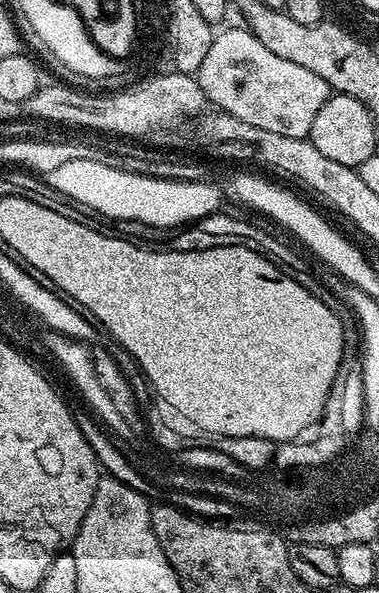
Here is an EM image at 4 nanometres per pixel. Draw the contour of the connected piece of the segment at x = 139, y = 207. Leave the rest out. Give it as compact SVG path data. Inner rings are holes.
M92 158L68 160L47 174L47 183L55 191L63 191L63 195L71 195L71 199L87 203L87 207L99 211L111 221L131 219L166 231L188 226L188 221L196 223L222 208L222 186L212 185L209 179L172 181L137 174L128 168L116 169L115 165L99 163Z

